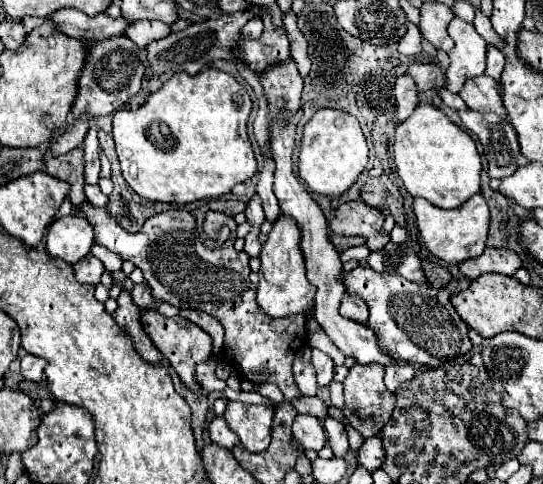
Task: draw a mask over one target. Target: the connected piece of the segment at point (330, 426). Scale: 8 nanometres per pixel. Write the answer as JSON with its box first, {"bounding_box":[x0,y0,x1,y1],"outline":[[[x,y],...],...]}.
{"bounding_box":[325,417,349,457],"outline":[[[327,417],[325,423],[325,433],[327,433],[327,445],[333,449],[335,457],[345,457],[349,451],[349,443],[347,443],[347,433],[341,421]]]}

